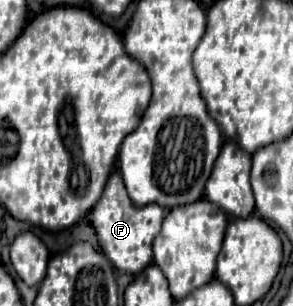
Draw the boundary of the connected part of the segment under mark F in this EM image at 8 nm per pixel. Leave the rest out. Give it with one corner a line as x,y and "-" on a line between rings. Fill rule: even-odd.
113,172
109,176
99,202
93,206
89,214
105,256
113,262
117,270
123,270
129,274
139,274
145,266
153,262
153,238
161,230
163,216
165,216
165,208
161,208
159,204
135,206
129,200
119,172

